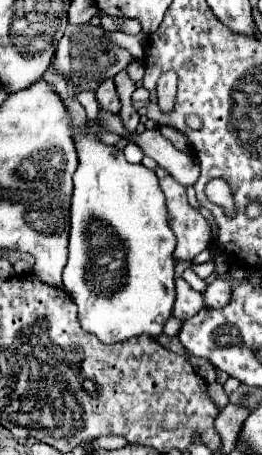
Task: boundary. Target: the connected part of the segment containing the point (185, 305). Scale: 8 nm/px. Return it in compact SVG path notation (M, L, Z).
M177 279L177 299L175 299L175 307L173 307L173 315L177 319L189 319L191 315L199 313L205 307L205 299L201 293L197 293L195 289L191 289L191 285L185 279Z

